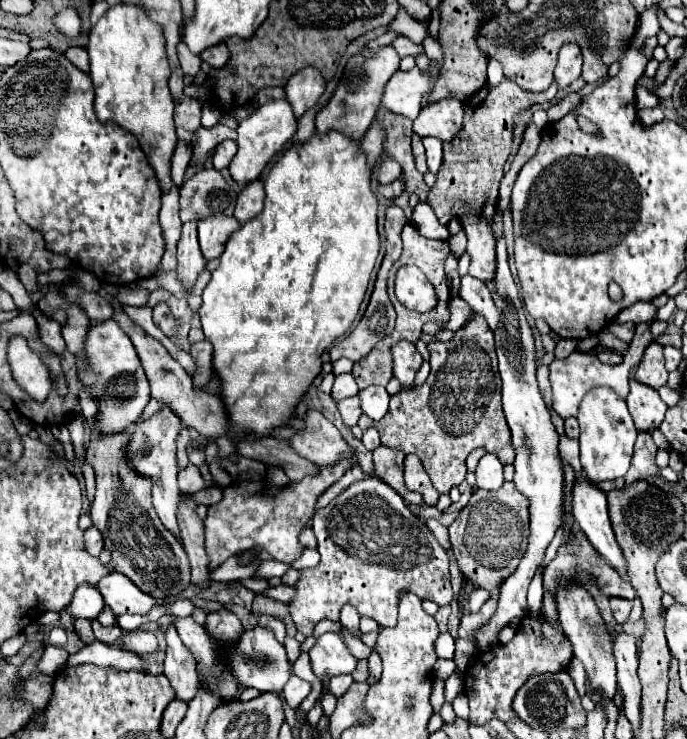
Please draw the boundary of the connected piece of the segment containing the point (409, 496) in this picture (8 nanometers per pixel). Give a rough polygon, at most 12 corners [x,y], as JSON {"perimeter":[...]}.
{"perimeter":[[380,445],[373,451],[374,472],[405,500],[421,504],[407,490],[401,450]]}

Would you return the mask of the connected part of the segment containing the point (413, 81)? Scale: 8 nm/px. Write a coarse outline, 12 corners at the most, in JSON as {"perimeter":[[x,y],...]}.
{"perimeter":[[439,66],[399,70],[385,84],[381,104],[415,120],[423,92]]}

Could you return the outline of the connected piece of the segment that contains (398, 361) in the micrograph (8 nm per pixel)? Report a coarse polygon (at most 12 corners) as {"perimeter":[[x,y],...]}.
{"perimeter":[[409,342],[393,348],[393,374],[413,388],[421,354]]}

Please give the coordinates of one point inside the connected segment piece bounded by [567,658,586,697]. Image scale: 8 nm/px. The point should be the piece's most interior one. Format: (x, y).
(576, 670)

